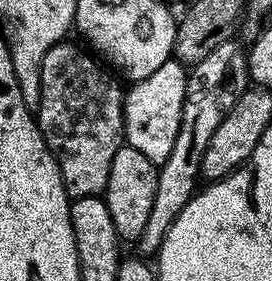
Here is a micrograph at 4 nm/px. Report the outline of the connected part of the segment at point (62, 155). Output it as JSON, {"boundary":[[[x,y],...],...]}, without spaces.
{"boundary":[[[67,39],[60,41],[43,57],[37,120],[45,143],[59,164],[68,197],[98,197],[107,188],[113,155],[117,155],[125,141],[125,89],[111,78],[112,70],[106,64],[96,60],[82,44],[70,45],[69,42]]]}

